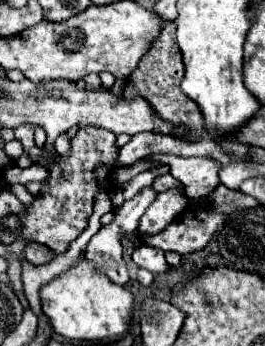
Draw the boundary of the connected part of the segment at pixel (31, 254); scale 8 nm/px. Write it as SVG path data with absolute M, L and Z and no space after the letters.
M27 241L25 251L23 251L23 259L29 261L31 265L43 265L49 259L53 259L53 255L51 255L51 251L47 247L43 247L43 245L35 243L35 241Z

